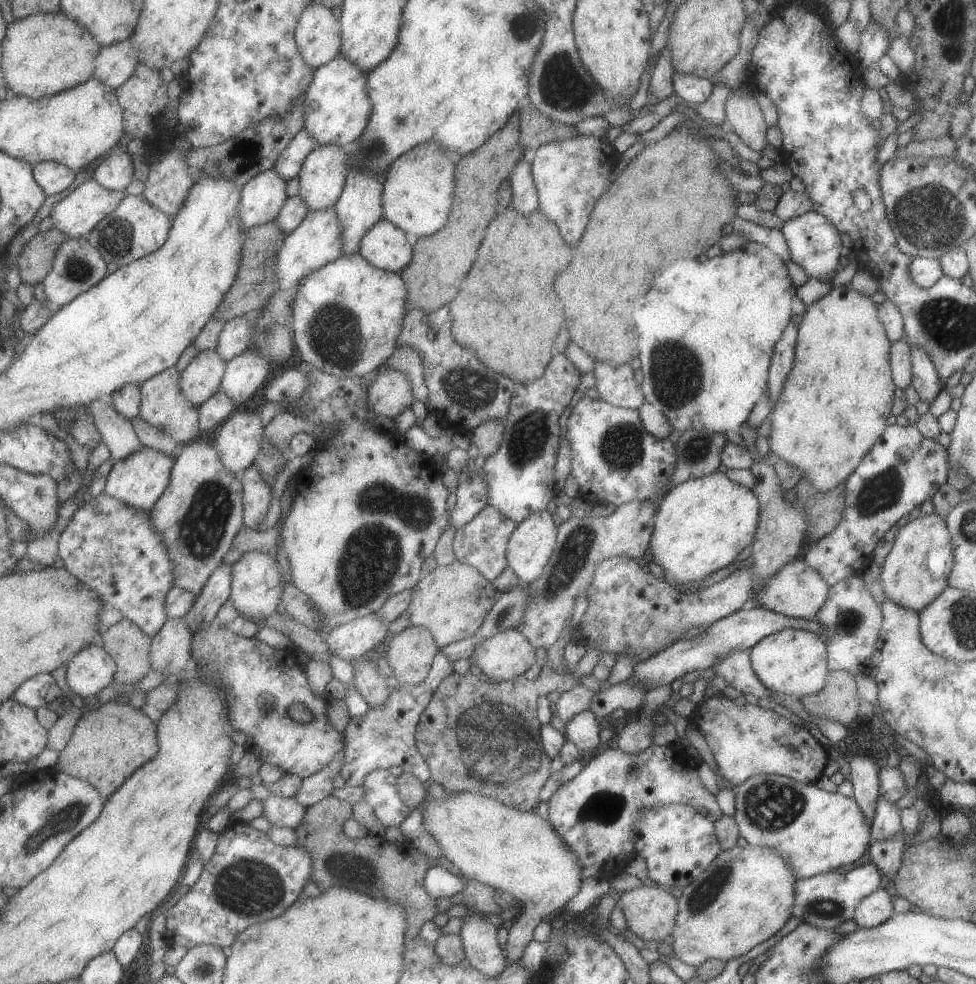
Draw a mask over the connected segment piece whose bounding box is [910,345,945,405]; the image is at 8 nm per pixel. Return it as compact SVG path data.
M915 345L910 348L913 377L911 384L920 395L920 399L931 405L945 387L940 384L940 374L926 350Z

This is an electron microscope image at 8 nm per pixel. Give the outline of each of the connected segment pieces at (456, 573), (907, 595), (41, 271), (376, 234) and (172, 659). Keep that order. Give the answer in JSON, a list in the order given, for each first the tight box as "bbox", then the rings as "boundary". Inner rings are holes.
[{"bbox":[408,561,502,649],"boundary":[[[459,561],[452,565],[439,565],[416,586],[414,601],[408,611],[411,625],[428,628],[441,649],[446,649],[453,643],[478,635],[502,596],[497,586],[473,565]]]},{"bbox":[881,513,955,613],"boundary":[[[932,513],[921,514],[906,526],[895,529],[892,535],[894,545],[881,576],[884,592],[899,606],[920,613],[949,587],[948,577],[955,563],[950,531],[945,520]]]},{"bbox":[19,227,69,288],"boundary":[[[56,227],[41,233],[19,259],[23,283],[28,283],[34,288],[38,284],[44,284],[46,278],[53,272],[54,262],[62,244],[68,240],[69,237]]]},{"bbox":[361,219,415,273],"boundary":[[[383,219],[362,242],[361,254],[377,268],[401,273],[415,260],[415,239]]]},{"bbox":[153,618,194,674],"boundary":[[[185,618],[169,619],[153,640],[153,666],[168,674],[179,674],[193,659],[194,631]]]}]

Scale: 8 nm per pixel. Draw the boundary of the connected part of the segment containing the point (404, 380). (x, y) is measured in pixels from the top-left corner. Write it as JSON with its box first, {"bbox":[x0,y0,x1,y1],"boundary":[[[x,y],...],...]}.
{"bbox":[370,364,417,418],"boundary":[[[388,364],[379,371],[378,380],[370,387],[370,406],[378,415],[398,418],[417,401],[413,381],[406,372],[388,368]]]}

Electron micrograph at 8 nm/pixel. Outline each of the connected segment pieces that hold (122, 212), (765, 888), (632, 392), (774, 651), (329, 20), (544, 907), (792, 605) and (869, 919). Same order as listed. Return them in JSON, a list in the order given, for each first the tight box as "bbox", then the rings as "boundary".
[{"bbox":[88,193,173,268],"boundary":[[[144,193],[138,196],[128,194],[127,198],[120,204],[120,207],[111,216],[102,220],[102,223],[98,224],[98,227],[88,236],[88,239],[95,248],[101,250],[102,255],[109,264],[118,265],[120,268],[133,264],[165,248],[173,232],[173,222],[173,218],[160,208],[157,208]]]},{"bbox":[670,842,796,967],"boundary":[[[740,842],[731,849],[722,851],[700,876],[683,888],[682,895],[678,898],[678,914],[670,939],[673,959],[691,967],[698,967],[710,959],[728,961],[743,956],[754,946],[772,938],[792,916],[796,880],[788,862],[770,848]]]},{"bbox":[595,362,645,411],"boundary":[[[598,362],[595,364],[595,387],[600,399],[617,407],[638,411],[645,404],[645,396],[635,380],[635,371],[630,365],[612,365]]]},{"bbox":[750,628,829,698],"boundary":[[[786,628],[760,640],[750,652],[751,666],[758,679],[774,693],[802,698],[817,694],[829,678],[827,647],[822,636],[803,629]]]},{"bbox":[297,2,345,69],"boundary":[[[314,2],[307,8],[300,20],[297,42],[305,60],[313,68],[320,69],[322,66],[332,63],[342,55],[345,44],[341,19],[336,18],[336,14],[332,12],[328,5]]]},{"bbox":[420,793,582,966],"boundary":[[[481,793],[448,794],[446,798],[434,798],[420,804],[423,824],[426,830],[441,847],[444,856],[448,857],[468,878],[481,880],[494,888],[513,894],[523,903],[522,916],[514,922],[505,946],[510,966],[522,962],[526,949],[534,941],[535,928],[542,920],[551,917],[564,917],[565,907],[582,892],[582,862],[580,856],[566,840],[561,832],[550,824],[549,819],[532,811],[512,808],[500,799],[484,796]]]},{"bbox":[752,557,830,619],"boundary":[[[801,557],[786,564],[776,572],[762,589],[752,592],[752,598],[758,607],[782,614],[786,617],[800,619],[815,619],[818,610],[825,604],[829,596],[830,586],[820,577],[820,574],[811,568]]]},{"bbox":[852,887,894,928],"boundary":[[[880,887],[874,890],[872,894],[858,902],[852,920],[859,928],[874,928],[884,924],[894,913],[892,899],[885,889]]]}]

